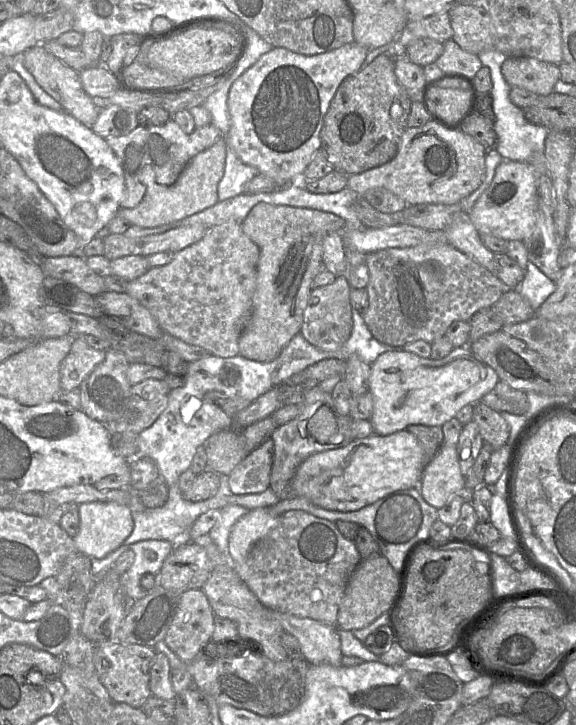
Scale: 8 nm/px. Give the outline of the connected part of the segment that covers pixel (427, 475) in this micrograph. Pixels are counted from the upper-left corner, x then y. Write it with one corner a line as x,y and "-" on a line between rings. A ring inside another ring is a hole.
443,442
423,471
421,494
428,504
439,509
456,493
467,493
457,445

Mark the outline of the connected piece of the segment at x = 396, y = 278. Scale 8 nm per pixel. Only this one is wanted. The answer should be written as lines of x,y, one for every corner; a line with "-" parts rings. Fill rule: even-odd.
450,244
415,245
386,248
366,255
369,270
366,286
369,305
363,318
372,335
380,342
394,347
424,340
429,343
445,336
454,321
470,321
479,310
495,304
507,287
498,277

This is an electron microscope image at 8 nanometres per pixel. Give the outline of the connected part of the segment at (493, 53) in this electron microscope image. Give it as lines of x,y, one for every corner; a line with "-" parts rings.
488,50
478,55
482,65
490,69
493,83
490,95
493,101
493,111
495,120
493,121
494,130
497,135
496,150
505,160
529,161
533,160
535,154
544,154
545,141
550,133
549,129
529,122
523,109
515,106
509,98
511,86
506,82
502,74
502,64
507,56
496,50

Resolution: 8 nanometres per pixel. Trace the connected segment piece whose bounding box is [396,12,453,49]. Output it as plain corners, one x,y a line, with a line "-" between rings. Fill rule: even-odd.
444,12
420,20
409,20
397,37
396,44
400,49
406,49
417,39
430,38
445,43
452,36
450,16
448,12

